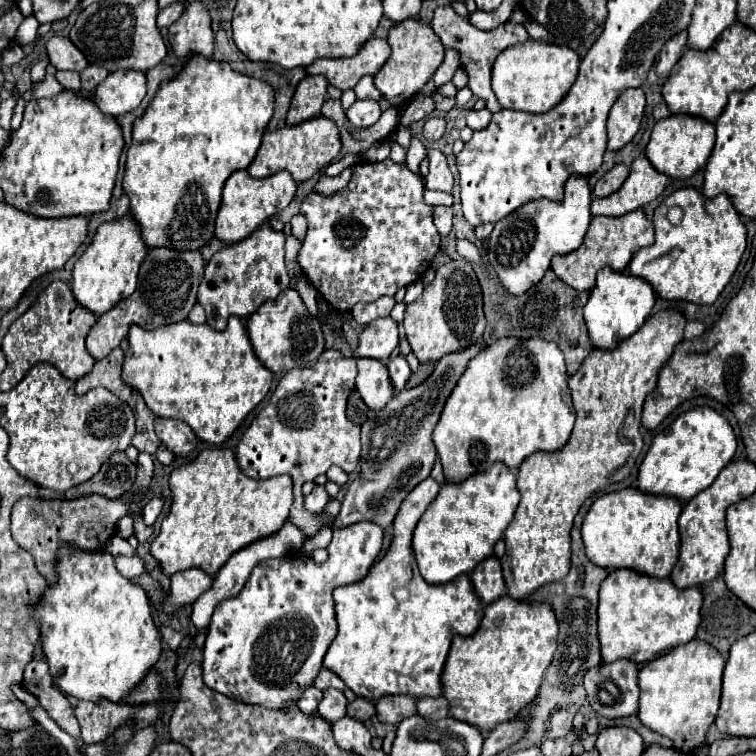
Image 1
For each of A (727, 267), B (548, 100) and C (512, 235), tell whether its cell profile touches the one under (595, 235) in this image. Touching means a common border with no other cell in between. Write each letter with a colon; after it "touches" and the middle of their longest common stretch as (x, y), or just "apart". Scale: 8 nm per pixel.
A: touches (645, 246)
B: apart
C: touches (572, 250)

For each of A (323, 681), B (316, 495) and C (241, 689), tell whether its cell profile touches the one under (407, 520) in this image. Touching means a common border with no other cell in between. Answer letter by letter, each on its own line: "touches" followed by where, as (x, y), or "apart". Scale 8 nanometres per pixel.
A: touches (336, 674)
B: apart
C: touches (334, 609)

